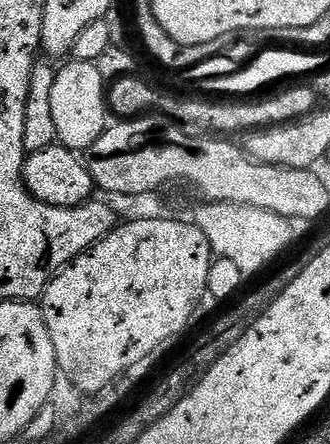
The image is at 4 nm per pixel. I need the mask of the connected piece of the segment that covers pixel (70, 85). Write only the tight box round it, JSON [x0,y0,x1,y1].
[52,60,108,151]

